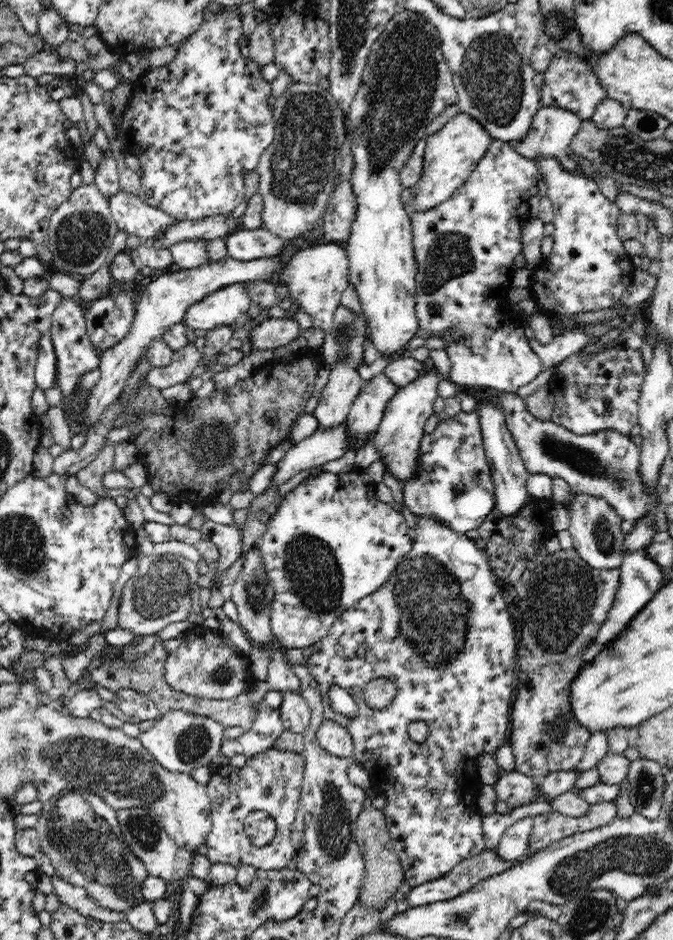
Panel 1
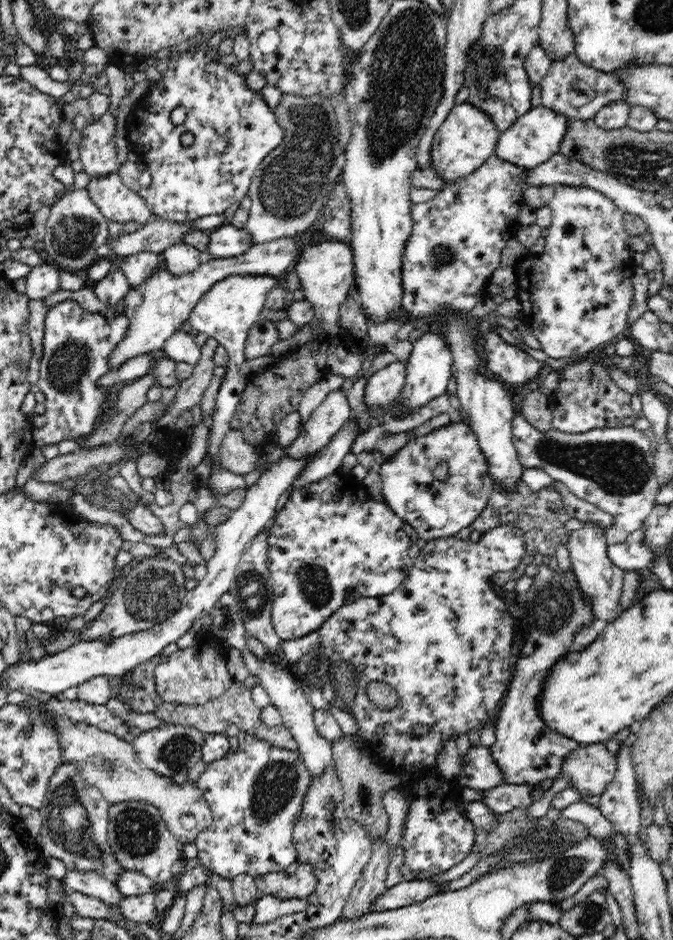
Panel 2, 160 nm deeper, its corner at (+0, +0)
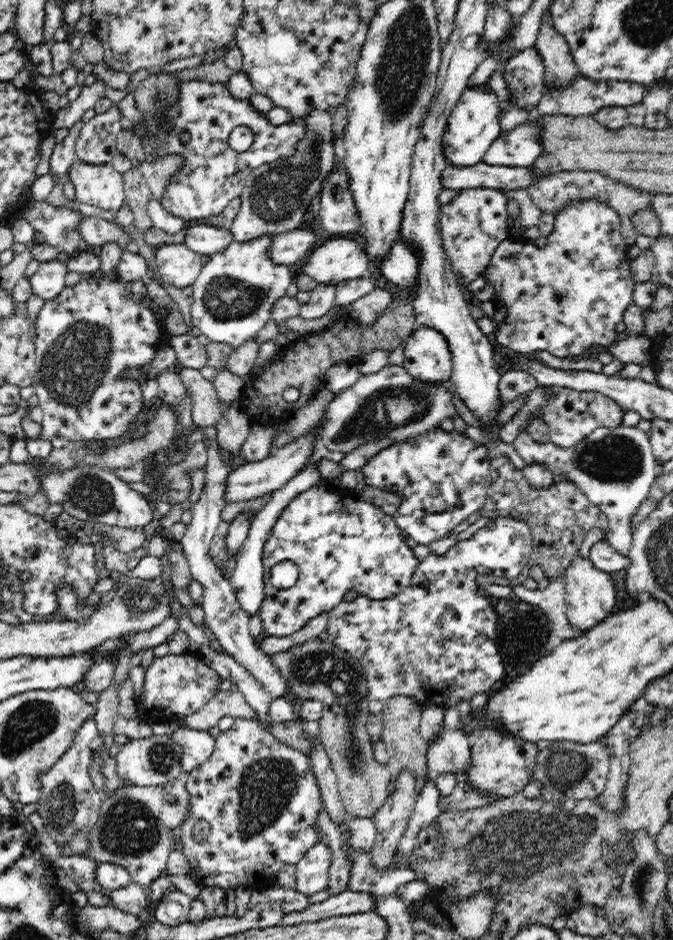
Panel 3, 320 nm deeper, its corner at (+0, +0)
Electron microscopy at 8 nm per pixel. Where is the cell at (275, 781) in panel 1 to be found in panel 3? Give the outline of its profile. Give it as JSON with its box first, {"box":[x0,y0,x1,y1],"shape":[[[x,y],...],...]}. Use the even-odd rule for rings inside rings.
{"box":[180,718,323,892],"shape":[[[234,718],[232,728],[223,732],[220,731],[220,733],[214,737],[214,750],[212,750],[210,758],[208,758],[204,764],[200,764],[198,768],[195,768],[187,774],[185,789],[188,794],[188,807],[186,818],[180,824],[181,851],[190,866],[190,876],[203,886],[216,887],[223,892],[228,888],[235,888],[240,885],[250,890],[256,889],[261,879],[267,879],[272,883],[275,873],[278,872],[278,870],[286,865],[298,864],[307,852],[319,842],[321,832],[317,830],[317,820],[323,809],[323,802],[321,800],[317,778],[310,768],[309,757],[295,748],[288,746],[276,737],[276,735],[277,734],[272,735],[270,728],[261,725],[255,718]],[[198,820],[206,820],[208,821],[208,825],[210,825],[210,833],[206,841],[202,843],[196,842],[192,837],[192,830],[194,830],[194,825]]]}

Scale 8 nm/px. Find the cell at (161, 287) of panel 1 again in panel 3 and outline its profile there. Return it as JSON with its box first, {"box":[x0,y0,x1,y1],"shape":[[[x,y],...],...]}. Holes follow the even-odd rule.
{"box":[269,228,321,264],"shape":[[[298,228],[286,233],[281,233],[276,235],[274,238],[274,244],[272,244],[272,250],[270,250],[269,257],[278,264],[296,264],[299,260],[306,260],[309,254],[314,248],[314,244],[321,240],[321,237],[318,236],[318,230],[302,229]]]}

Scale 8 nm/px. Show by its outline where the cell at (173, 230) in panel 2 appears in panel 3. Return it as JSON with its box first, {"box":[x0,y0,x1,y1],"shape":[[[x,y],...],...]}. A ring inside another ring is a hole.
{"box":[78,214,131,250],"shape":[[[80,214],[80,220],[78,220],[78,233],[89,246],[102,247],[106,242],[116,242],[124,250],[131,235],[105,219],[84,214]]]}

